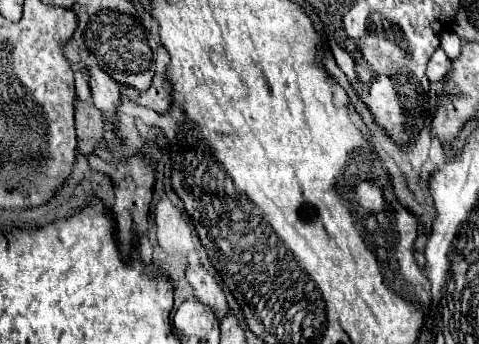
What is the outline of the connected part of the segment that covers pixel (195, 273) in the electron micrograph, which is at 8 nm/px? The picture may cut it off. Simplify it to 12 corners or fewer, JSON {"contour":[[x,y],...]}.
{"contour":[[188,265],[194,295],[222,319],[228,311],[218,279],[202,265]]}

